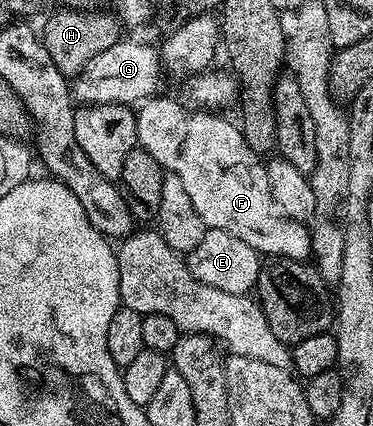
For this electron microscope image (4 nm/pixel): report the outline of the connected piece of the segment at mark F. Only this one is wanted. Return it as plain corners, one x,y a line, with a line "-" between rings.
151,97
137,108
138,147
152,153
152,157
156,157
156,161
162,166
163,172
180,177
196,213
200,213
203,225
207,229
224,229
224,233
240,237
240,241
252,245
252,249
266,257
309,260
312,255
311,232
307,224
287,219
276,210
270,197
266,163
252,150
248,141
244,141
241,126
237,122
229,123
228,120
221,119
218,116
221,114
195,109
185,102
177,103
174,99
162,98

